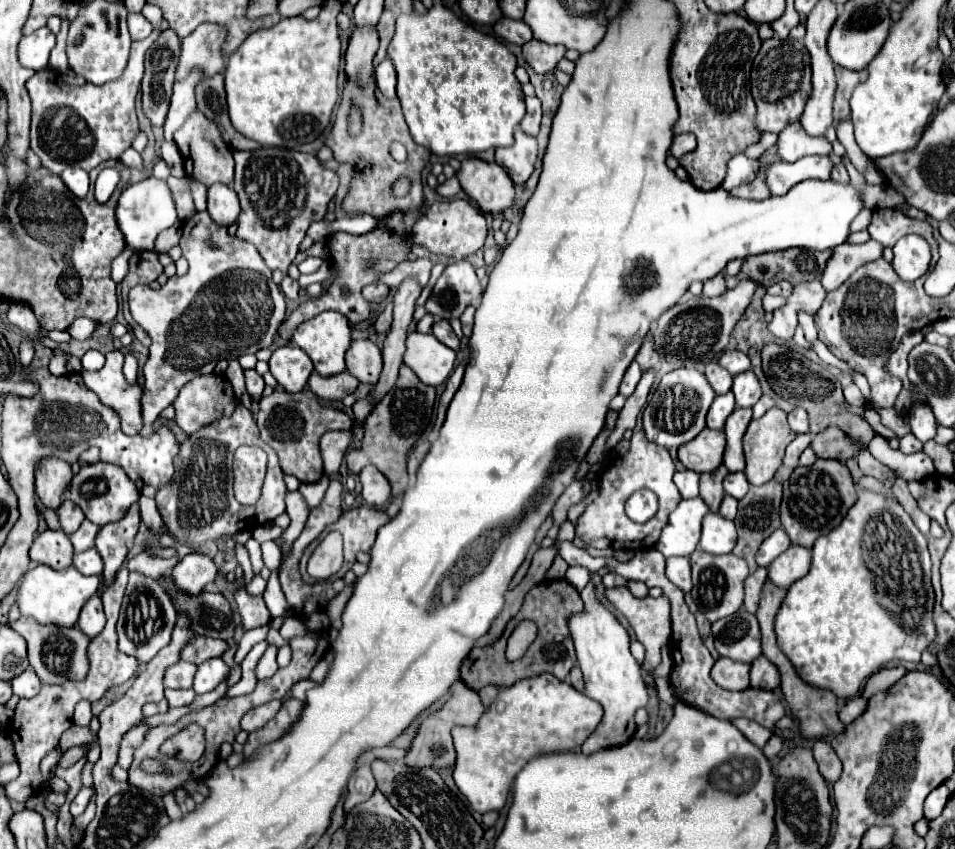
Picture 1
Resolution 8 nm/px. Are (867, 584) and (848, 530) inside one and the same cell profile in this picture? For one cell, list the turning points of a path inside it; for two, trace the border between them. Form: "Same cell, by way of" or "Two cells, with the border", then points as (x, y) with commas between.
Same cell, by way of (854, 559)

